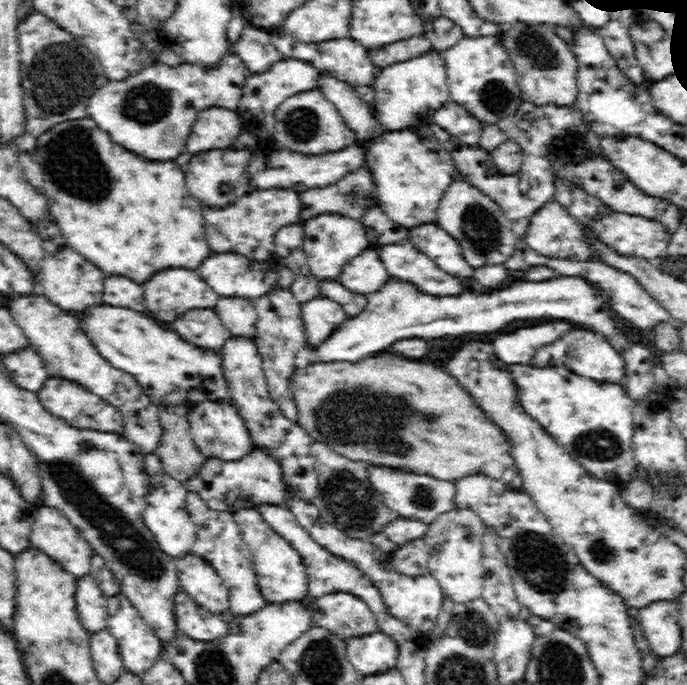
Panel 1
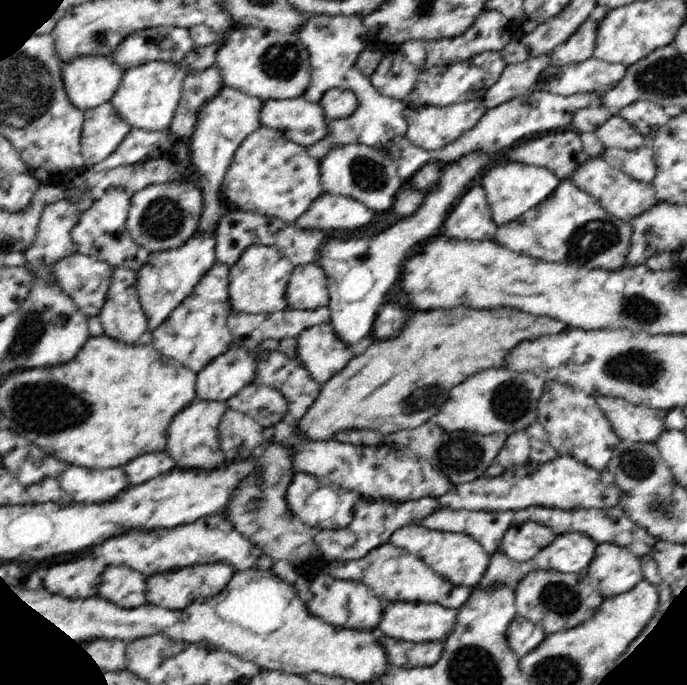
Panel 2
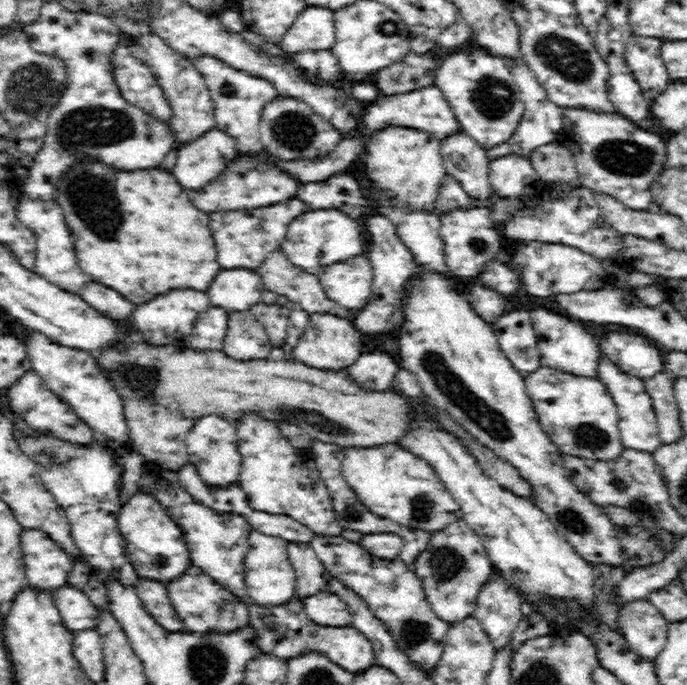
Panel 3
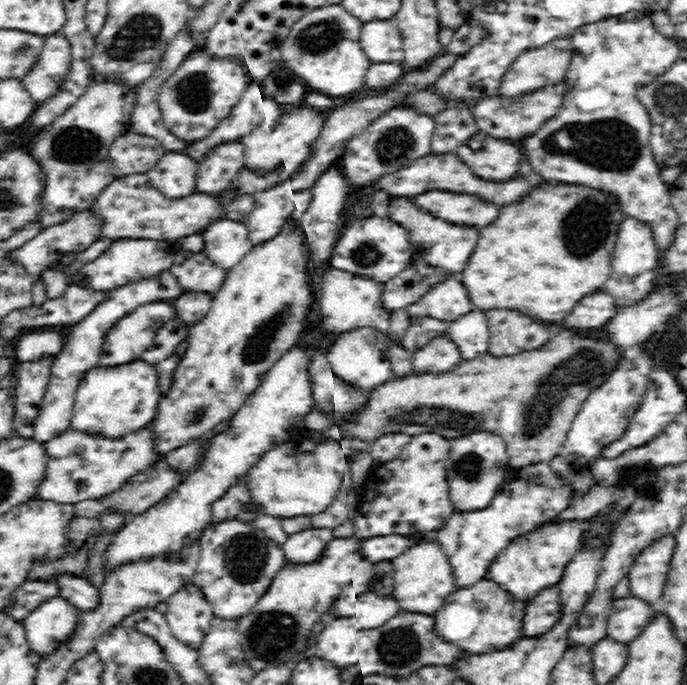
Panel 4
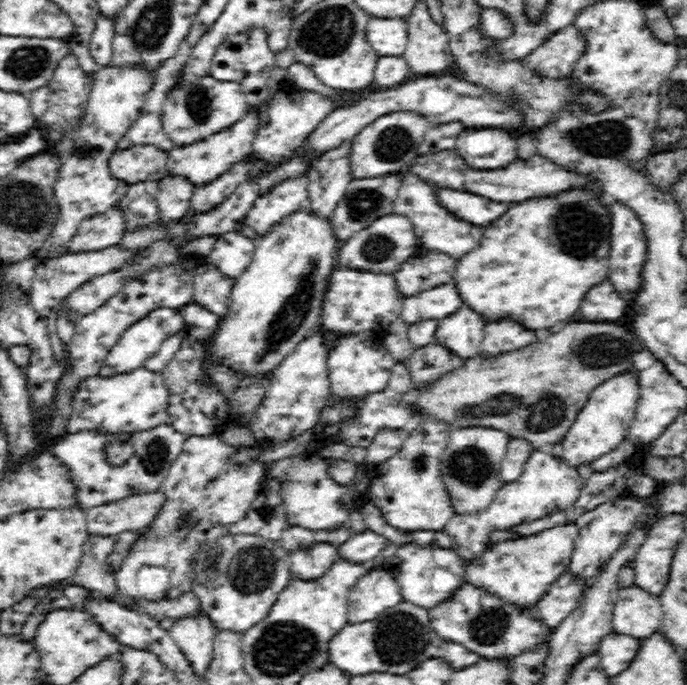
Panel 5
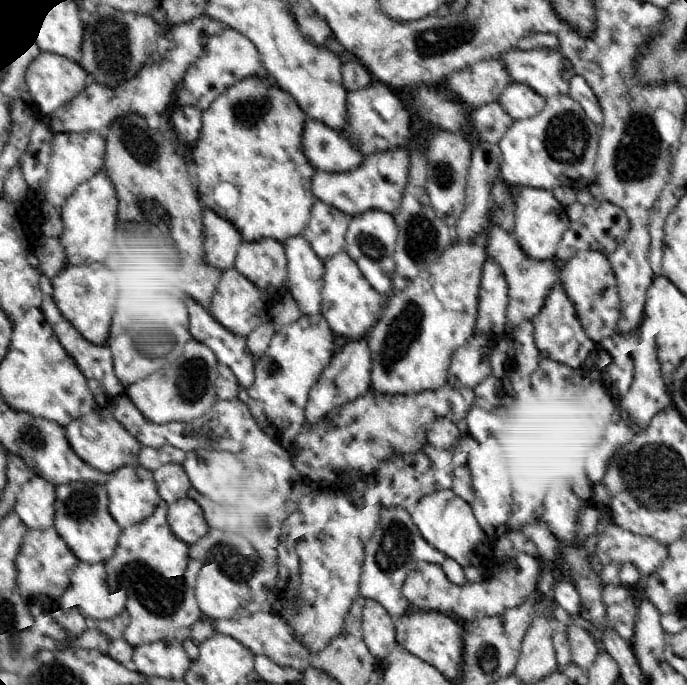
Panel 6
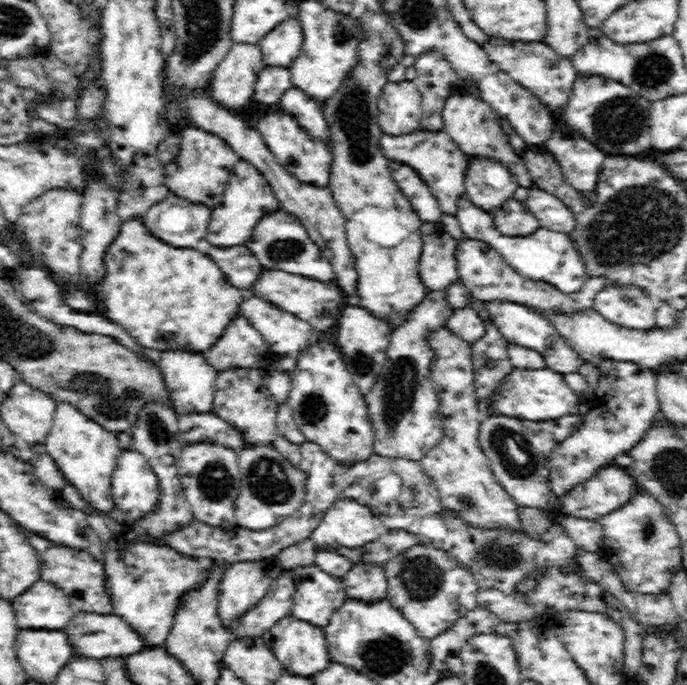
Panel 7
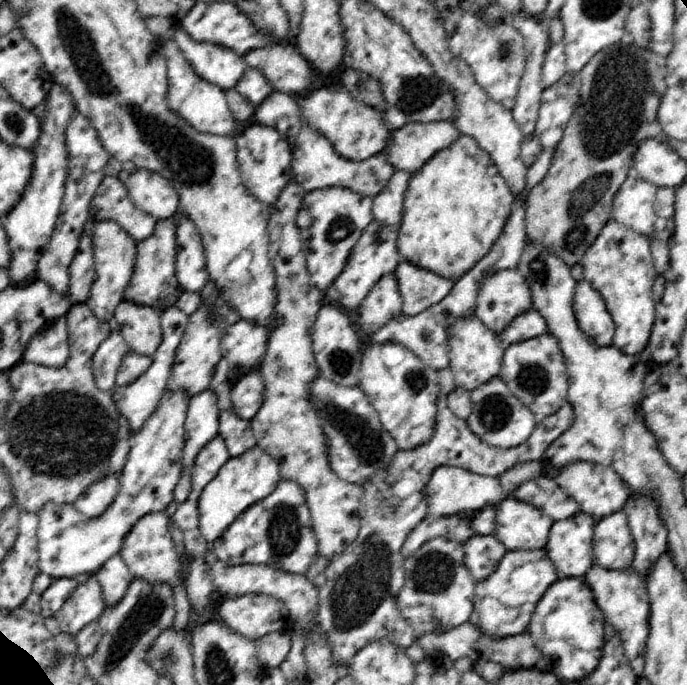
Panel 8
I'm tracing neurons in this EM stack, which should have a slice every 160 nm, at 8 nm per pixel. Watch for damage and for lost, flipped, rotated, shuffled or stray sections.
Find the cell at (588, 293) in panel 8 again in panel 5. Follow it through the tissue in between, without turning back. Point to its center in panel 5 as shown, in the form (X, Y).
(547, 483)

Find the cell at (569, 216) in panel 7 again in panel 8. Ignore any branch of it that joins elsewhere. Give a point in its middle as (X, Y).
(105, 360)

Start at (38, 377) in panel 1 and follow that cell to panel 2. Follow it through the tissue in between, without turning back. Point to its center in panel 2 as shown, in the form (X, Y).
(122, 585)

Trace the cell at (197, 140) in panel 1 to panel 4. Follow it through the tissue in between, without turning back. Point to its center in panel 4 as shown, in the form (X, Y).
(533, 68)

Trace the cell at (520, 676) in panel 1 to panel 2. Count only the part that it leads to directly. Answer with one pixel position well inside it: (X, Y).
(686, 466)

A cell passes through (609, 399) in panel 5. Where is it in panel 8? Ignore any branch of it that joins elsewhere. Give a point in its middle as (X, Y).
(619, 267)

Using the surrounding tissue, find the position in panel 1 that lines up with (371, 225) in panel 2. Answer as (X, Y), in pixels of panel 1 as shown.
(445, 277)

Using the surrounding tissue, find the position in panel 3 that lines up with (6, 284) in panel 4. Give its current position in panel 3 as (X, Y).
(678, 291)

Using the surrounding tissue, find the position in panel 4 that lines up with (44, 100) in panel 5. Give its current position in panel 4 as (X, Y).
(42, 93)

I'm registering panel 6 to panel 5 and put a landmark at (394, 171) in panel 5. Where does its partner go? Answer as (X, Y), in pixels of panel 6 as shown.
(426, 191)

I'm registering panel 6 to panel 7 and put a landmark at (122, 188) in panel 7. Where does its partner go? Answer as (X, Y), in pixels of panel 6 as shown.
(297, 79)

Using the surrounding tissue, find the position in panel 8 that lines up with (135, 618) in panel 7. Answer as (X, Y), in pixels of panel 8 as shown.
(677, 430)

